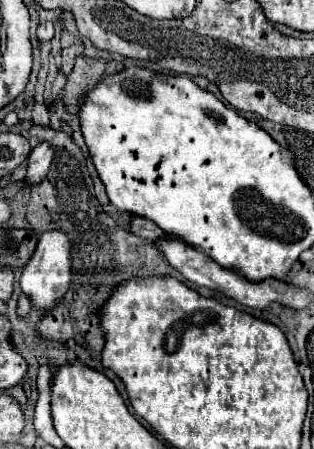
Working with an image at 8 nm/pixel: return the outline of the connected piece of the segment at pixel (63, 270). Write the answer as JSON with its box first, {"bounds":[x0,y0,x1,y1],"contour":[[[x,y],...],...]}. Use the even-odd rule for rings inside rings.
{"bounds":[20,230,72,310],"contour":[[[48,230],[40,234],[36,252],[20,276],[20,286],[24,294],[30,296],[32,306],[50,310],[66,294],[70,286],[70,276],[72,276],[72,252],[68,248],[68,236],[64,236],[64,232],[60,230]]]}

